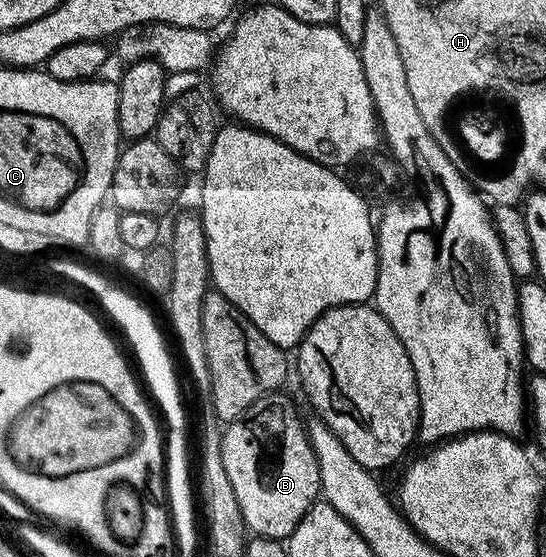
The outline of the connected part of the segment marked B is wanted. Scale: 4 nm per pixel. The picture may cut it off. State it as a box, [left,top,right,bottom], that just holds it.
[222,392,321,539]

